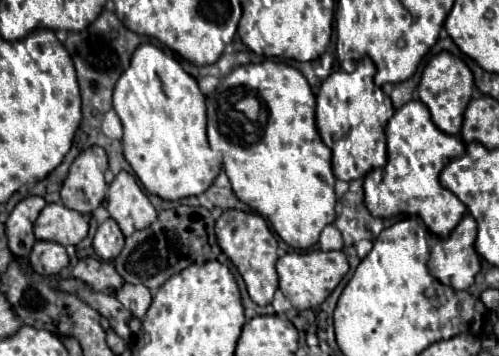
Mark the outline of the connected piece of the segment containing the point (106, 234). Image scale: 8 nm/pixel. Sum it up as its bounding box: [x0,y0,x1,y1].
[92,219,124,261]

